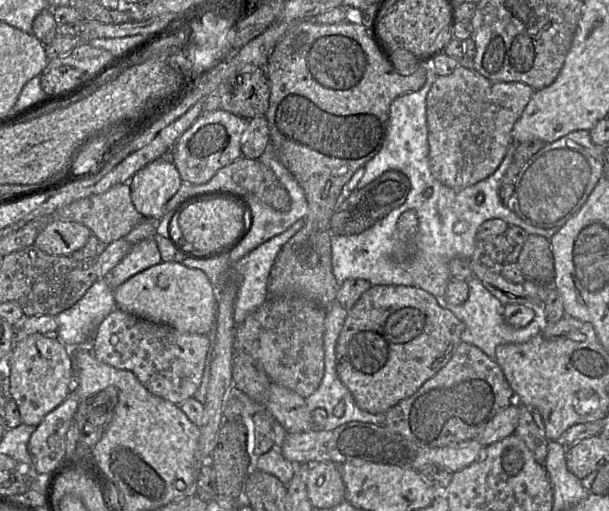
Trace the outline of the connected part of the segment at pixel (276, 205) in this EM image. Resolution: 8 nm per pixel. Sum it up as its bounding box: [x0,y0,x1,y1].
[164,156,291,214]

